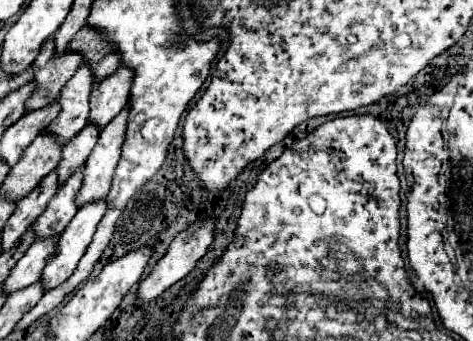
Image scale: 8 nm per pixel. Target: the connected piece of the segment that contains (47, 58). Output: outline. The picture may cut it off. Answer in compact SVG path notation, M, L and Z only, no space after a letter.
M47 39L47 43L43 43L41 53L35 59L35 81L37 87L33 91L33 95L27 99L27 111L33 109L41 109L49 103L53 103L59 97L59 91L63 89L63 85L75 75L77 67L81 65L83 57L75 55L75 51L63 51L57 53L55 51L55 39Z

